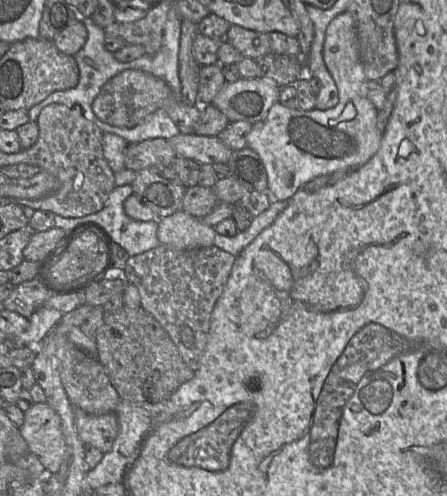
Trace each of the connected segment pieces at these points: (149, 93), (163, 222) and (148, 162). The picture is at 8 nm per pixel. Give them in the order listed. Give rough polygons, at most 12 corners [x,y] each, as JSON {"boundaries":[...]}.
{"boundaries":[[[125,70],[92,103],[95,115],[132,128],[164,109],[194,134],[201,105],[188,106],[160,78]],[[184,211],[158,218],[160,245],[214,245],[214,227]],[[168,139],[128,144],[125,167],[137,172],[171,166],[177,157]]]}

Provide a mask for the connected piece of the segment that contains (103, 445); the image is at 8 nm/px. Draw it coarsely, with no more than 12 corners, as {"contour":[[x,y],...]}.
{"contour":[[73,408],[85,446],[107,453],[118,434],[115,412]]}

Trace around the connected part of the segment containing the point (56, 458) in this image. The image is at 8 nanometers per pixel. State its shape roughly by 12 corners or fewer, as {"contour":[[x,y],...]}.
{"contour":[[46,402],[24,412],[19,431],[46,472],[56,474],[66,445]]}

